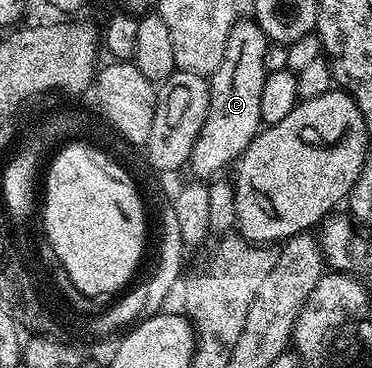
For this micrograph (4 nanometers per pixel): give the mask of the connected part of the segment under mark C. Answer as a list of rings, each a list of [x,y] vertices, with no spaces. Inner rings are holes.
[[[252,17],[238,18],[227,33],[227,49],[223,49],[223,61],[219,61],[219,69],[209,79],[207,117],[203,121],[203,129],[199,129],[195,149],[191,149],[187,164],[188,170],[197,174],[194,176],[220,176],[224,172],[221,170],[228,163],[229,166],[236,164],[249,142],[262,130],[259,97],[263,93],[263,81],[267,74],[264,57],[270,50],[271,40]]]

